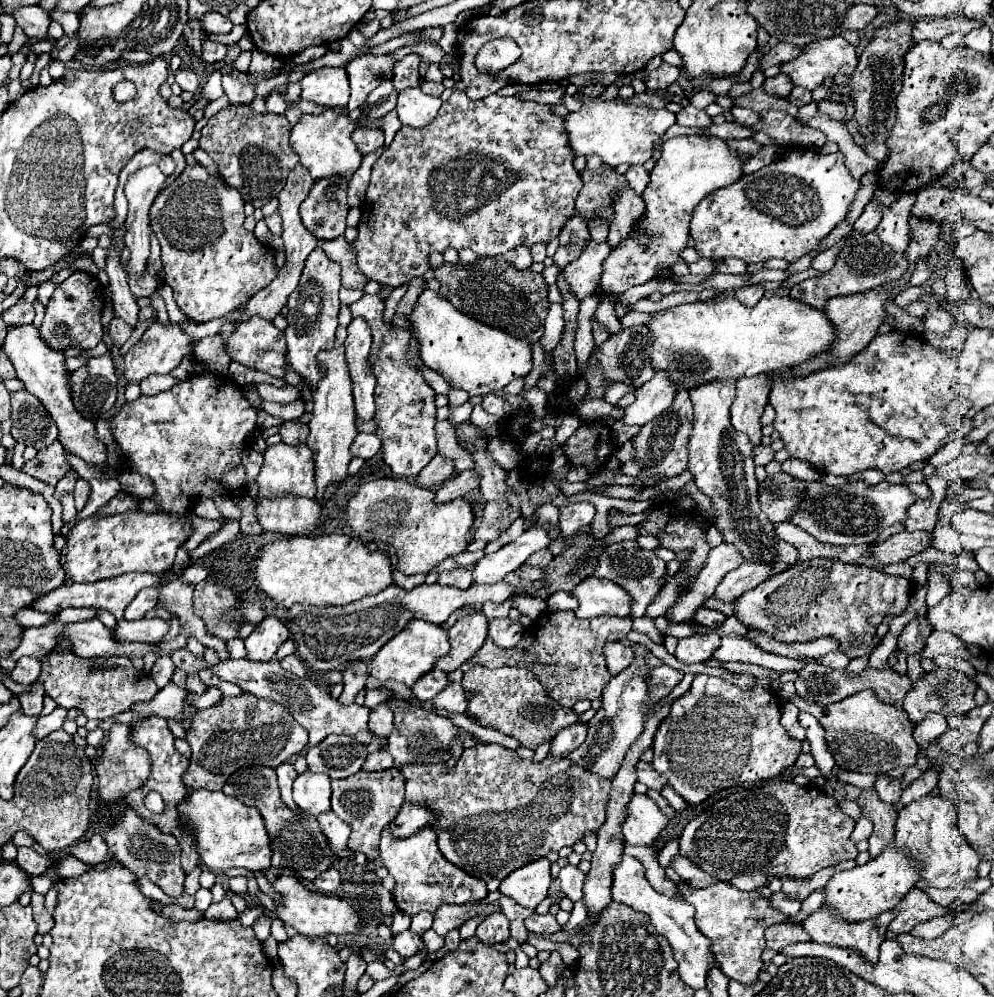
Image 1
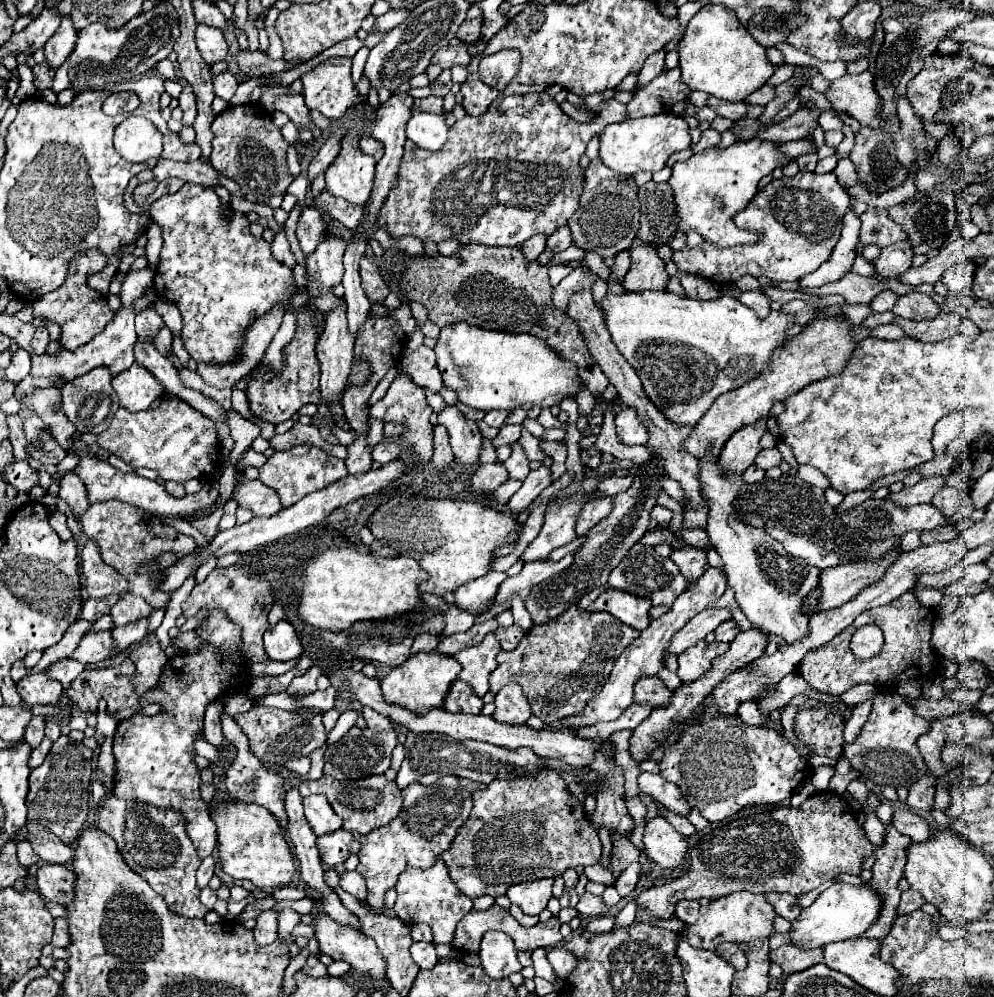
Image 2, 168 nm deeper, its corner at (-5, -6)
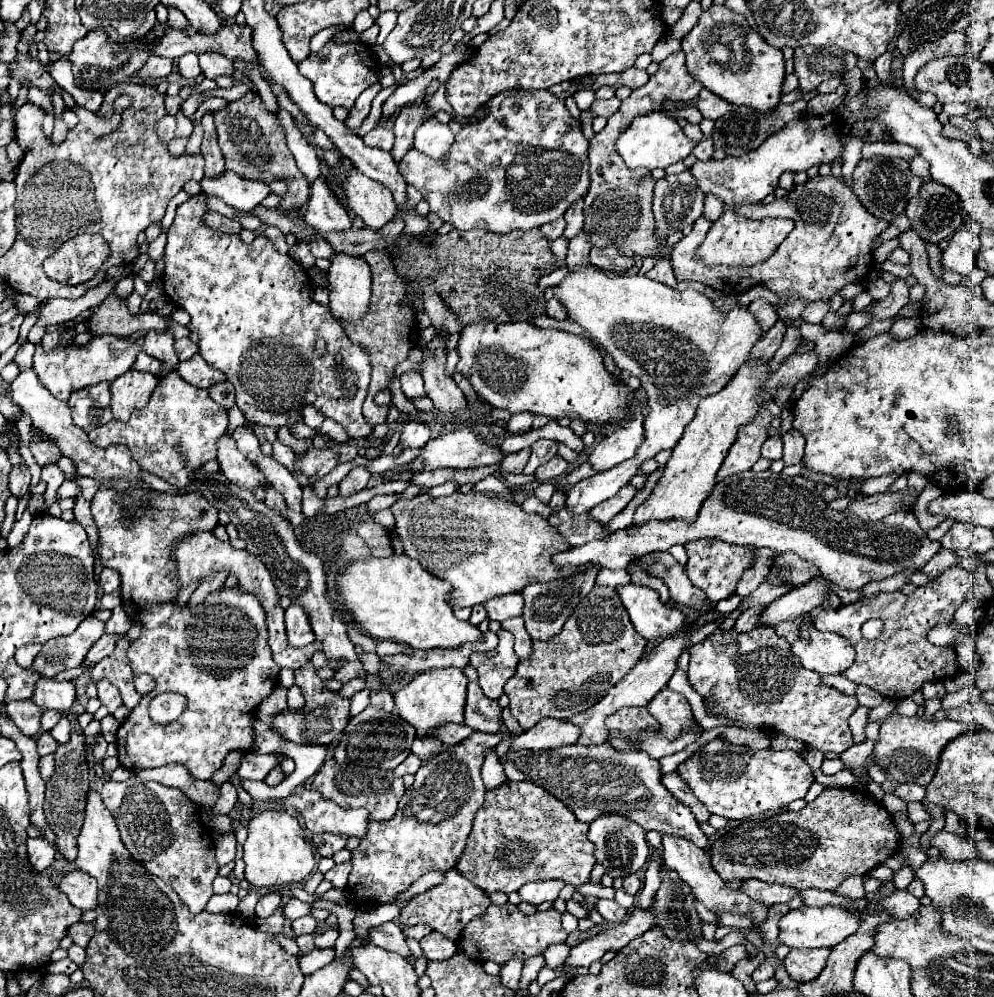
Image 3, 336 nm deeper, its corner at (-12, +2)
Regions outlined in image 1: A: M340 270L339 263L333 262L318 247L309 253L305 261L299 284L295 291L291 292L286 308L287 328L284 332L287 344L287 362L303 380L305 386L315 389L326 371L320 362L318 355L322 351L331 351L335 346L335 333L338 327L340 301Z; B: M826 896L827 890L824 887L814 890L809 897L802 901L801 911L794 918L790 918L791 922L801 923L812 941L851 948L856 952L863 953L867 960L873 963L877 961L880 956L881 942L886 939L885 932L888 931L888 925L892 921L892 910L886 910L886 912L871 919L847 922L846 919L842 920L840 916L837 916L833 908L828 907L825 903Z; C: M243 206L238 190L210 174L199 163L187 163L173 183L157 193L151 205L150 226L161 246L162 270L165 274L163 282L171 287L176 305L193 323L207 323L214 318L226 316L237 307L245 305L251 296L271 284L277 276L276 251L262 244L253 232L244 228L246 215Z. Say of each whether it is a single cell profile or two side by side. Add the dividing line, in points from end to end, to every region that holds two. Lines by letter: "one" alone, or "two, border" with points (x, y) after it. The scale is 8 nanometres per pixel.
A: one
B: two, border (824, 903), (809, 913), (801, 923)
C: one

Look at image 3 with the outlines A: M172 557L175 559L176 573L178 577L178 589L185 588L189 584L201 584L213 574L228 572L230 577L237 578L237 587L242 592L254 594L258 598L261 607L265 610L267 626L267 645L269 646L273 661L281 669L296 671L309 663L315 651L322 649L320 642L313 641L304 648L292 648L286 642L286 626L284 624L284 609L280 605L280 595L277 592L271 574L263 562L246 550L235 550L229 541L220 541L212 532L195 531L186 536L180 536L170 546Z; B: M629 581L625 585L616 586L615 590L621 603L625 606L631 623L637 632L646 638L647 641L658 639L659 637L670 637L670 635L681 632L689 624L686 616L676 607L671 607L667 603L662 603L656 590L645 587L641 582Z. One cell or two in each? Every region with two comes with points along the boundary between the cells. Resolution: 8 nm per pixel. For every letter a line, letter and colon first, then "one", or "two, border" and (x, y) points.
A: one
B: one

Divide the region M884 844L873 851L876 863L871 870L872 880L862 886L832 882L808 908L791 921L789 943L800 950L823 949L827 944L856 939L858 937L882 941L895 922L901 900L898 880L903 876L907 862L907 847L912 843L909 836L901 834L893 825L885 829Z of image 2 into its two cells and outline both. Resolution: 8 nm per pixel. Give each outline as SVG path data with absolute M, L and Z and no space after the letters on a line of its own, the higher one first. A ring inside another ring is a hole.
M887 825L885 829L885 841L884 844L873 851L876 863L871 870L872 880L869 885L873 891L881 898L880 915L876 922L861 934L862 938L873 939L873 941L882 941L885 936L888 935L892 924L895 922L897 915L897 909L901 900L901 892L898 889L898 880L903 876L903 870L907 862L907 847L912 843L912 839L909 836L901 834L899 830L893 828L893 825Z
M832 882L808 908L791 921L789 943L800 950L823 949L827 944L856 939L876 922L880 915L881 898L872 890L869 883L851 886L843 882Z

